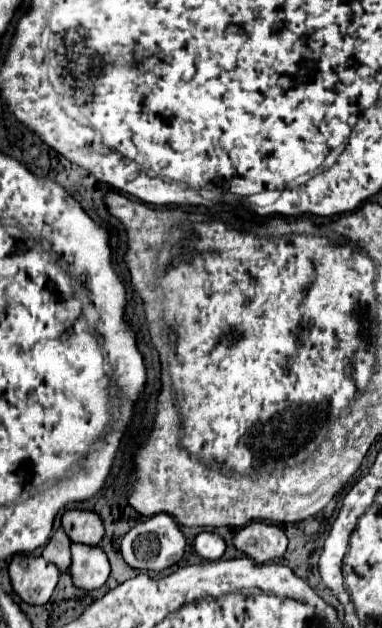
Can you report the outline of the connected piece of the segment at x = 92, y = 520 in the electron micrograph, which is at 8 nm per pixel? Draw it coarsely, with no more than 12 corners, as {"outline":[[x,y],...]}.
{"outline":[[65,511],[71,543],[99,545],[103,521],[93,511]]}

